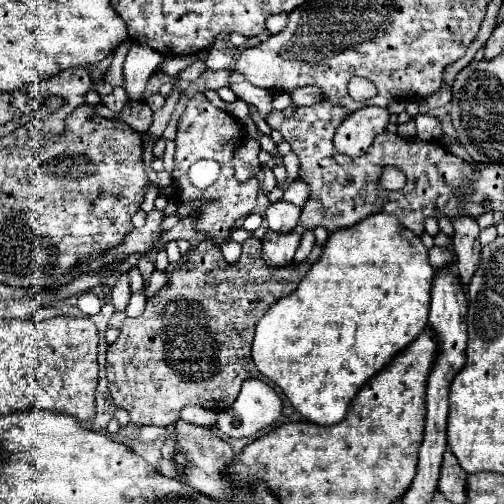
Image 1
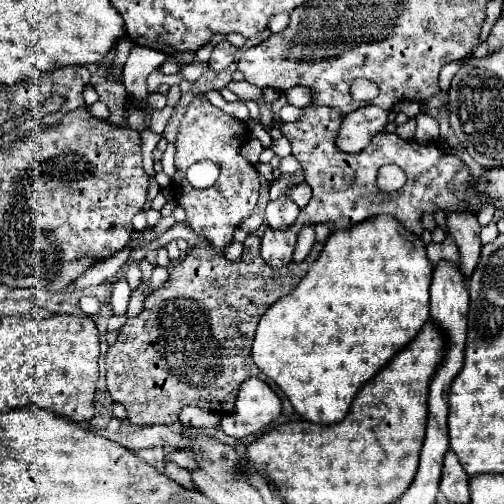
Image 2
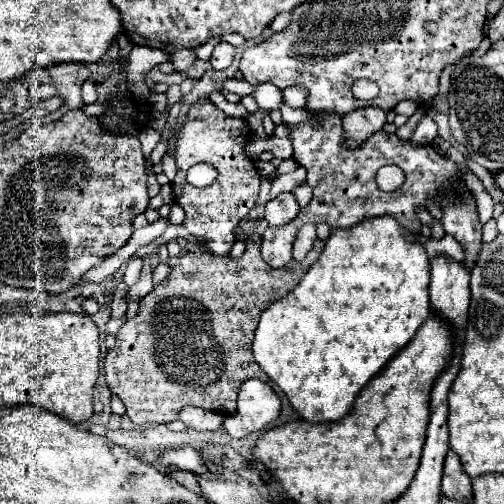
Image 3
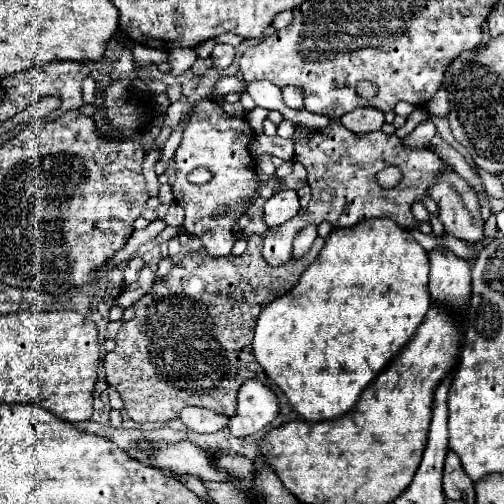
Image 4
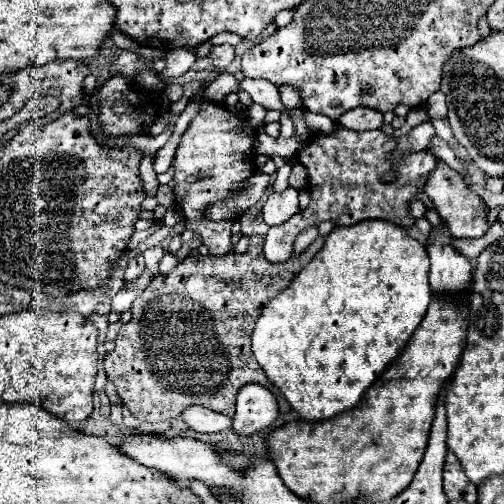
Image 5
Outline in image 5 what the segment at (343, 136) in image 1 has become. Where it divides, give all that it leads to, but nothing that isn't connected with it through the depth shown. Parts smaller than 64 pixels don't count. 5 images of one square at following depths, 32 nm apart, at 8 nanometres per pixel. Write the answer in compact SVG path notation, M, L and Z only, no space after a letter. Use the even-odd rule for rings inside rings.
M356 108L356 110L340 116L338 124L348 130L354 130L354 132L376 130L382 126L382 112L372 110L372 108Z

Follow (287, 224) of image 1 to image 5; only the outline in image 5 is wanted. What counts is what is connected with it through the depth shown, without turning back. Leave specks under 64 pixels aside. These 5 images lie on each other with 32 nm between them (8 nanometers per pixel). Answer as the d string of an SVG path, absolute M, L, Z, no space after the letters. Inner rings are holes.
M286 188L284 192L272 192L264 202L262 216L268 226L282 224L298 212L298 190Z

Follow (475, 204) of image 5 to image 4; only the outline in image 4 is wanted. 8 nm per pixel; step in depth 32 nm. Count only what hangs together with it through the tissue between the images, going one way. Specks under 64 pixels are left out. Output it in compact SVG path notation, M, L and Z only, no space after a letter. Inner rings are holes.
M448 168L448 172L440 172L440 176L436 176L432 188L428 188L428 196L438 204L438 218L450 236L456 236L456 238L462 238L468 242L476 242L476 240L484 238L484 220L480 214L478 196L470 188L470 184L464 178L460 178L454 170Z

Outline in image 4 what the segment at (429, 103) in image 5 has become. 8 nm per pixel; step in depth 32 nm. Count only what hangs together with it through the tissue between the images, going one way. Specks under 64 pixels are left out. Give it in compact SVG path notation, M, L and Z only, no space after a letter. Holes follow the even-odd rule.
M442 82L440 90L429 100L427 109L431 115L445 116L449 112L448 93L446 92L446 82Z

